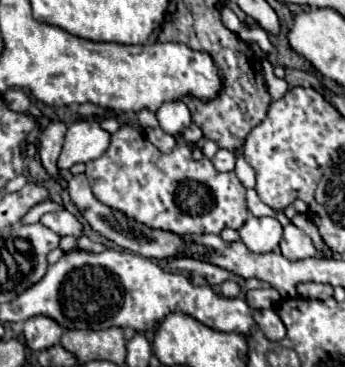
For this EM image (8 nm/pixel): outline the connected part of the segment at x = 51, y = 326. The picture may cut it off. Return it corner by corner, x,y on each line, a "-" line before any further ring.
38,315
38,317
30,317
28,321
24,321
24,339
28,347
34,351
58,345
60,337
62,337
62,327
50,317

